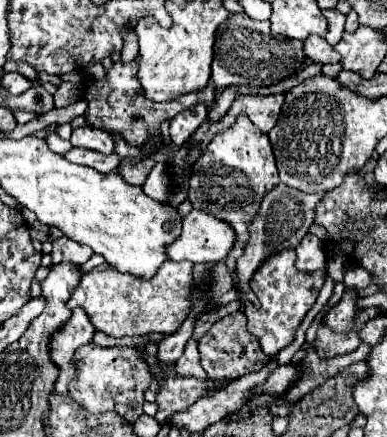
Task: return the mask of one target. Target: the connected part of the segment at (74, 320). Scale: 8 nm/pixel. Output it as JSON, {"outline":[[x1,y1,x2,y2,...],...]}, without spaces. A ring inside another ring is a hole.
{"outline":[[74,308,70,320,58,328,50,338,50,360,58,364,60,376,54,384,54,390,62,396,66,396,66,384,74,376,74,366,70,364,74,352,82,346,92,342,96,328,88,320,88,314,82,308]]}

